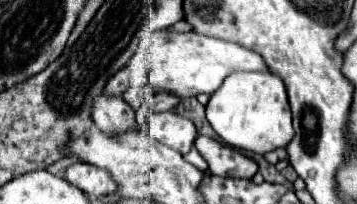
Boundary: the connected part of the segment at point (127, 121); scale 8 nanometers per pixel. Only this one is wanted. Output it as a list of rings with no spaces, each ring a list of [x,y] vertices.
[[[102,94],[98,96],[98,100],[94,100],[94,108],[90,112],[94,124],[108,134],[128,132],[138,126],[134,110],[122,100],[122,96]]]

